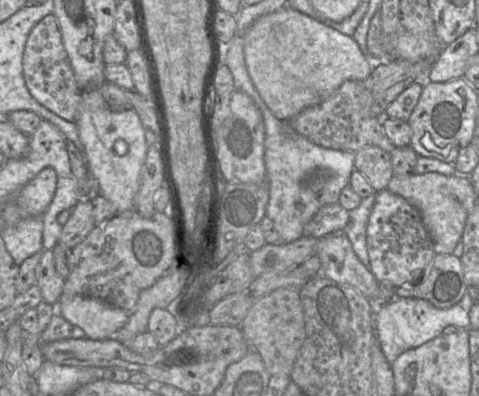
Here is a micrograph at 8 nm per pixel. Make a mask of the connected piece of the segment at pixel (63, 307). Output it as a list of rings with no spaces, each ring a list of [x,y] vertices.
[[[61,295],[57,303],[52,304],[55,311],[70,323],[80,327],[92,340],[103,340],[113,337],[128,320],[128,312],[122,308],[114,306],[108,302],[89,296],[81,295]]]

